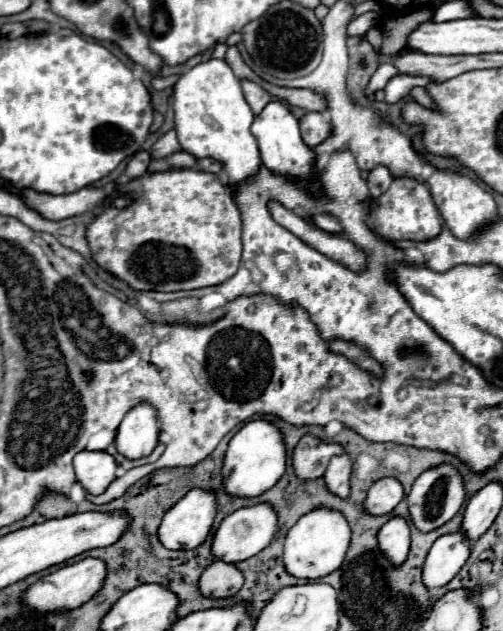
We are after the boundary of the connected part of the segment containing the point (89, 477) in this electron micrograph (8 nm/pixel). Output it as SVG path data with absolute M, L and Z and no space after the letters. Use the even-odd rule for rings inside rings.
M82 450L74 456L74 470L78 482L90 494L102 494L116 478L116 460L104 450Z

